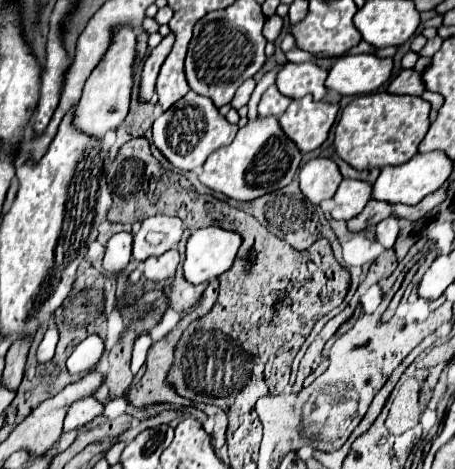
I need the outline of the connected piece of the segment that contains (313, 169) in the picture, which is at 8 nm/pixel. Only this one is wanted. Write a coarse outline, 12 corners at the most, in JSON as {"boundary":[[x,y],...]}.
{"boundary":[[325,157],[307,161],[299,189],[319,205],[343,181],[339,167]]}

